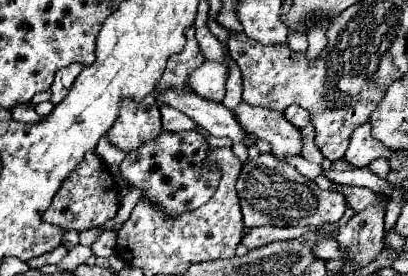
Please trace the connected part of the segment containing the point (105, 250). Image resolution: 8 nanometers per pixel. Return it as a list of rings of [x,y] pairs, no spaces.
[[[110,230],[103,232],[91,246],[96,257],[109,257],[116,253],[117,232]]]

